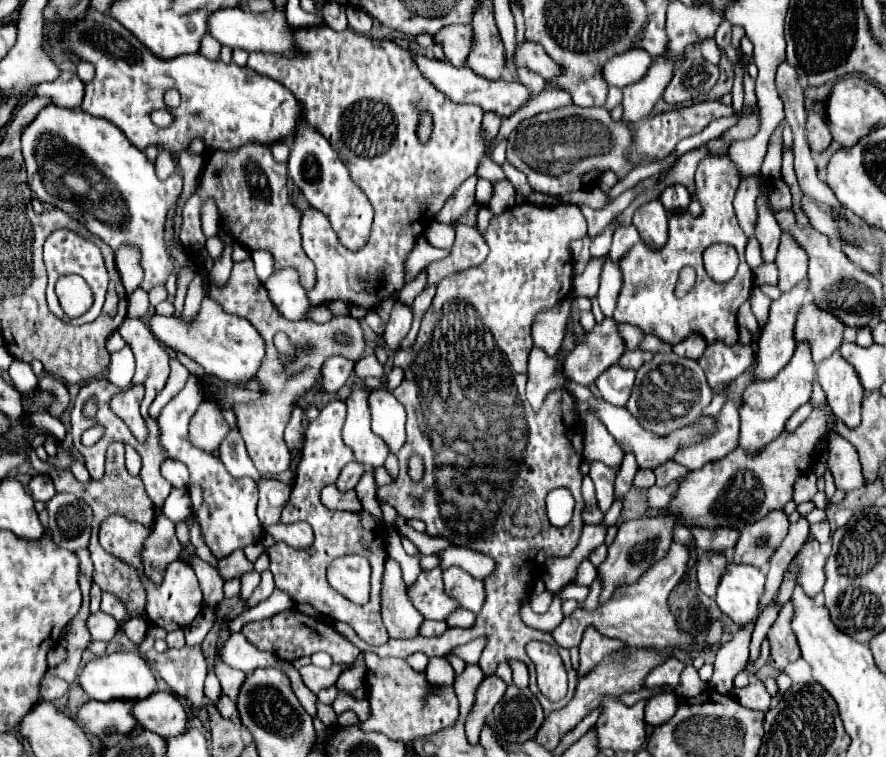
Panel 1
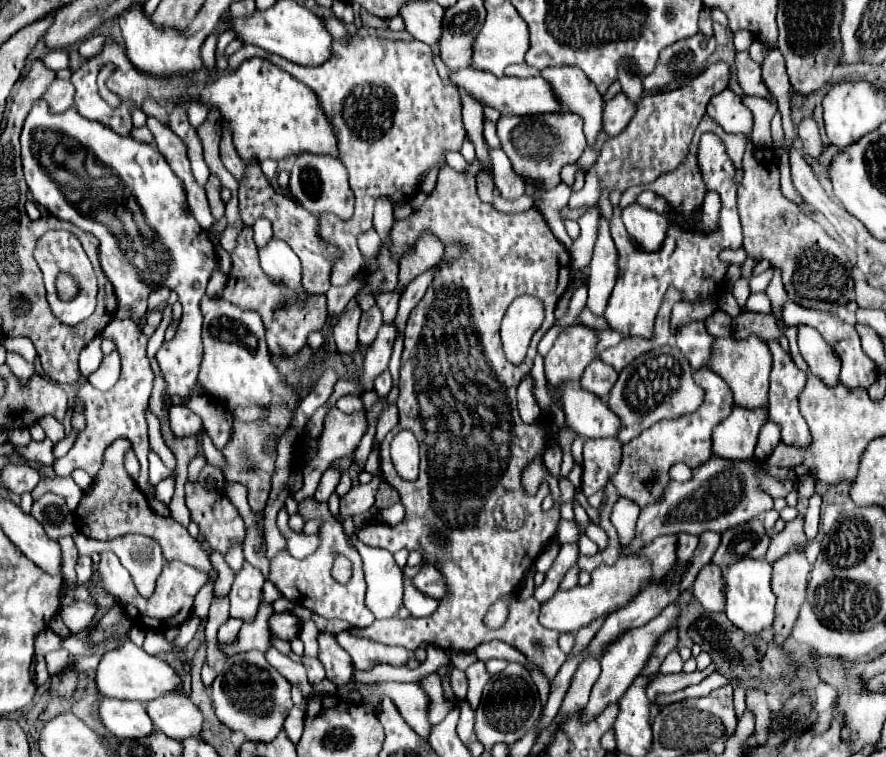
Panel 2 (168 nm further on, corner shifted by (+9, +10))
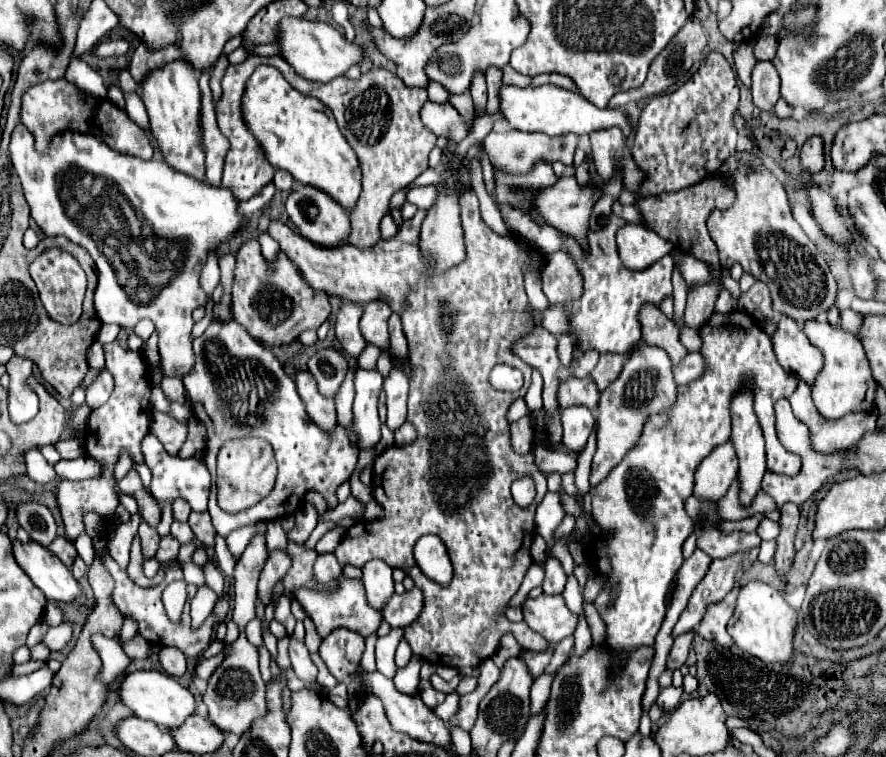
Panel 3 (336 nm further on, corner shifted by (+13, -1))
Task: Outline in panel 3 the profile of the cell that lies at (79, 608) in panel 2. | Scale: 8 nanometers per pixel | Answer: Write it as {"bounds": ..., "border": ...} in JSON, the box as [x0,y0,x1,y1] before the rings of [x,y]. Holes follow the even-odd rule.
{"bounds":[42,624,72,652],"border":[[[60,624],[60,626],[52,626],[46,636],[42,638],[42,644],[46,644],[46,648],[50,652],[58,652],[62,650],[72,638],[72,628],[68,624]]]}

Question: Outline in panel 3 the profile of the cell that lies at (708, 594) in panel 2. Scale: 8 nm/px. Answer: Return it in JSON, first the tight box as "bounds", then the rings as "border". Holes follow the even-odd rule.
{"bounds":[698,602,734,648],"border":[[[718,602],[718,604],[712,604],[702,620],[702,624],[698,626],[698,634],[704,638],[704,640],[710,640],[710,642],[716,642],[724,648],[730,648],[734,646],[734,640],[730,638],[730,634],[726,632],[726,624],[732,616],[732,610],[726,602]]]}

